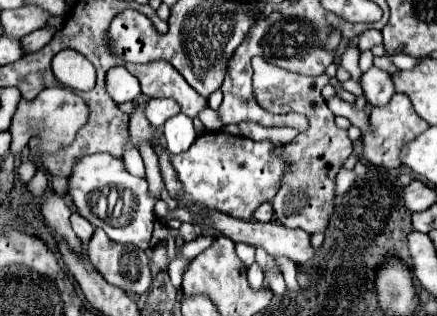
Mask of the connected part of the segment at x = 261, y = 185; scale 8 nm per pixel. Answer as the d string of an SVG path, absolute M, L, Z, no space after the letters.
M213 131L213 133L205 133L205 135L197 137L195 143L191 145L191 149L187 149L185 153L169 155L171 165L177 173L177 179L181 181L179 197L173 197L175 203L179 207L195 203L201 207L209 207L209 209L227 213L237 219L251 219L253 211L261 203L271 201L275 197L275 193L279 191L279 183L289 169L287 163L277 155L277 149L281 149L281 145L275 145L271 141L251 141L247 137L233 137L233 135L227 135L221 131Z

